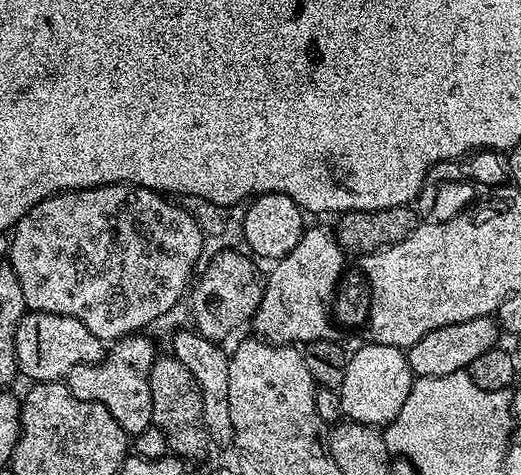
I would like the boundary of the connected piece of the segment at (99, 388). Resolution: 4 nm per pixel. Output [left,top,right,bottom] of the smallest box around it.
[66,344,154,436]

